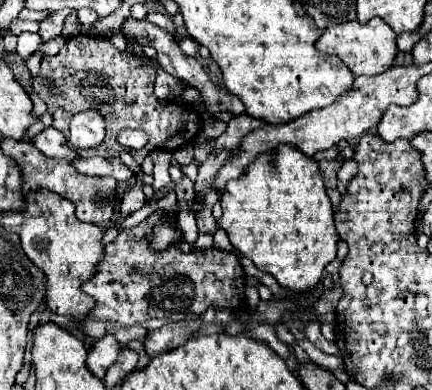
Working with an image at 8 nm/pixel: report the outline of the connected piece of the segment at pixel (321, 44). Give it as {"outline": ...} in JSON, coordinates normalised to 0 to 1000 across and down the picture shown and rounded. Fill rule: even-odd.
{"outline":[[[861,46],[847,62],[833,56],[792,56],[778,67],[759,67],[759,77],[745,82],[745,92],[731,103],[731,123],[755,138],[778,138],[801,159],[801,169],[824,190],[880,190],[903,174],[912,159],[921,128],[917,128],[917,82],[884,51]]]}

